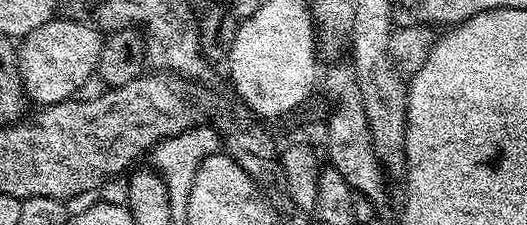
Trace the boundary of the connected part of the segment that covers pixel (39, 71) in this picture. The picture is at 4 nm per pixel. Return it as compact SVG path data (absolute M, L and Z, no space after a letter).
M71 17L51 19L42 29L25 35L18 47L18 66L24 94L36 105L61 103L73 98L88 78L93 78L104 44L101 32L90 23Z

